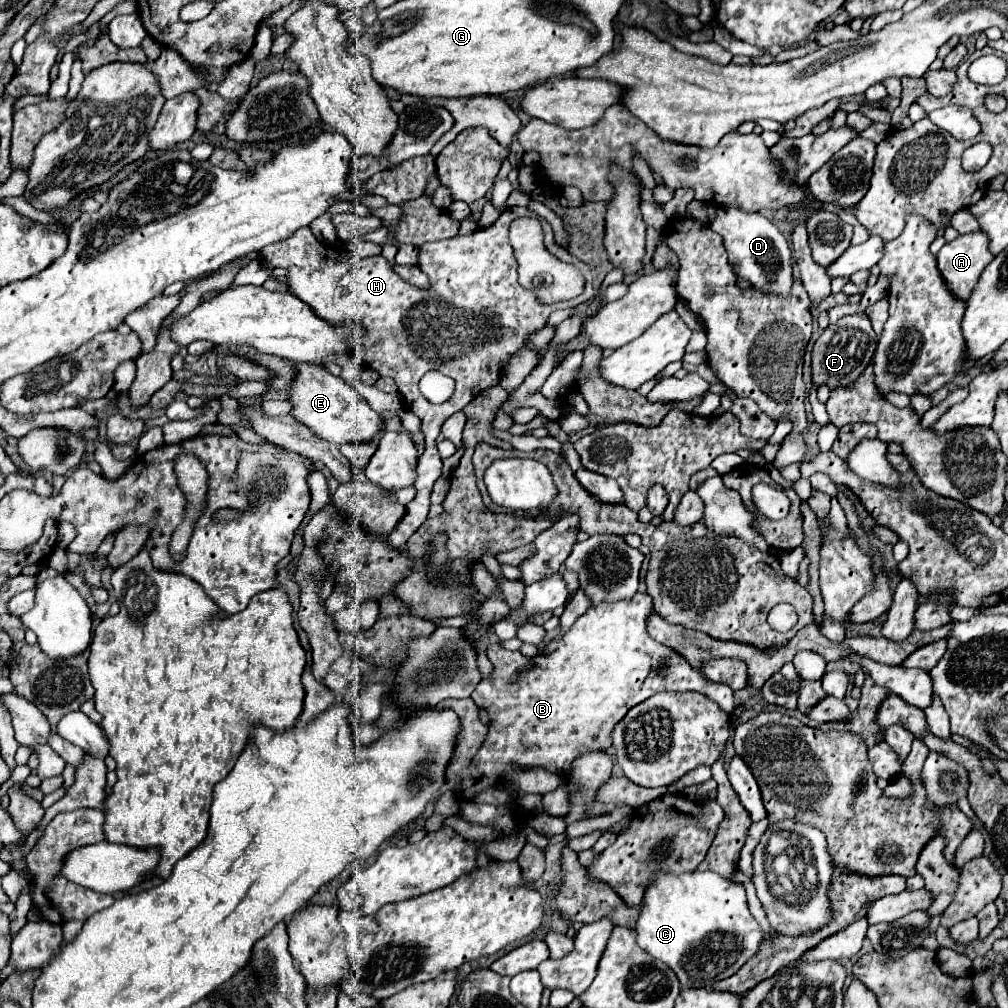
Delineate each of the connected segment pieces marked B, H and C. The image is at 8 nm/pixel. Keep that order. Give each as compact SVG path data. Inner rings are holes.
M638 592L628 602L592 606L586 610L586 614L582 614L574 622L570 632L560 640L558 648L550 656L526 658L522 652L510 652L504 650L500 644L492 644L486 650L486 654L494 664L494 672L490 674L490 678L482 680L472 692L472 700L482 702L482 706L488 710L492 718L492 724L480 752L474 758L474 764L478 768L464 770L462 784L458 786L456 796L468 800L480 792L480 790L466 790L466 778L472 780L478 780L480 776L498 778L510 764L520 768L542 766L556 774L568 774L570 764L578 754L586 750L608 750L612 746L610 732L614 724L620 722L632 706L640 704L642 700L662 690L700 692L710 700L714 700L724 712L732 714L736 704L734 704L734 692L728 684L708 680L700 670L694 670L682 654L650 638L646 622L652 616L652 610L654 602L648 592Z
M506 208L492 226L476 230L470 236L422 244L418 266L430 276L430 290L418 290L404 282L384 256L340 260L339 249L329 248L316 240L308 226L286 238L286 242L276 242L260 252L272 266L288 270L288 290L314 308L320 318L326 318L328 322L356 320L370 326L374 338L370 338L364 346L370 352L370 368L374 368L380 376L394 378L404 404L408 406L406 410L414 412L422 420L426 447L416 468L416 498L406 506L406 518L400 520L386 538L386 544L396 552L406 552L408 538L428 518L430 492L442 474L442 459L436 448L436 438L446 418L462 410L486 388L500 382L500 372L506 360L520 348L530 346L528 334L540 330L550 312L558 308L574 308L588 302L596 294L590 268L570 256L564 248L556 246L552 228L544 218L538 220L544 226L548 250L554 252L556 258L584 270L584 291L581 297L568 302L542 304L534 292L518 284L518 266L508 242L508 226L514 218L532 214L534 212L530 208ZM390 334L398 334L398 338L392 338ZM428 370L438 370L456 380L456 390L444 404L428 402L418 390L418 382Z
M690 872L690 874L654 874L648 886L642 912L636 922L638 944L650 956L666 962L680 978L682 988L710 988L714 982L726 980L736 974L750 958L754 958L762 944L762 928L752 918L746 902L744 886L722 878L716 872Z

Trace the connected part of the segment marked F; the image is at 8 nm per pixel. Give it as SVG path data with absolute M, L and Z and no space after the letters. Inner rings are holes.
M852 314L840 318L836 324L830 324L820 334L820 338L812 348L812 380L816 384L828 384L830 388L854 382L854 378L862 374L864 366L872 362L876 346L878 346L878 336L870 326L868 316Z

